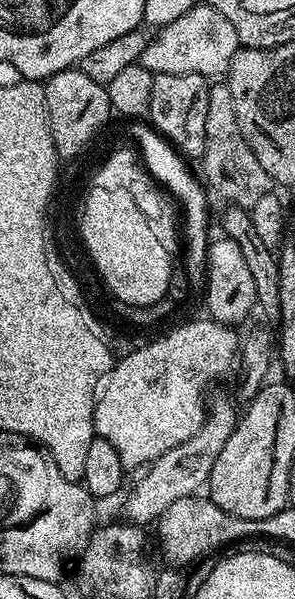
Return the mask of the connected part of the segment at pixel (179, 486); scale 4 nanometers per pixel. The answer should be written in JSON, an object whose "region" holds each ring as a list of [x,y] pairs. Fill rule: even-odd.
{"region":[[[220,403],[211,408],[210,414],[202,423],[198,433],[194,434],[188,441],[181,442],[174,449],[161,455],[149,466],[146,474],[130,491],[124,501],[123,518],[138,526],[147,526],[146,523],[157,522],[159,516],[168,509],[173,502],[183,497],[192,496],[201,492],[209,482],[212,467],[216,463],[216,457],[220,450],[224,449],[228,438],[235,431],[238,420],[238,411],[228,403]]]}

